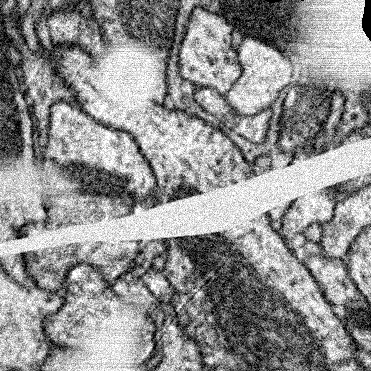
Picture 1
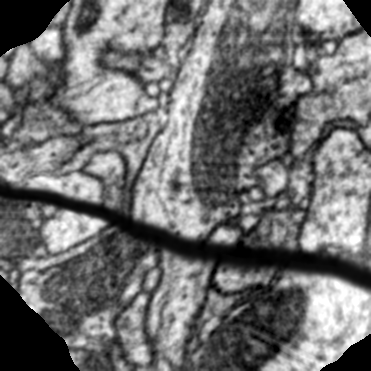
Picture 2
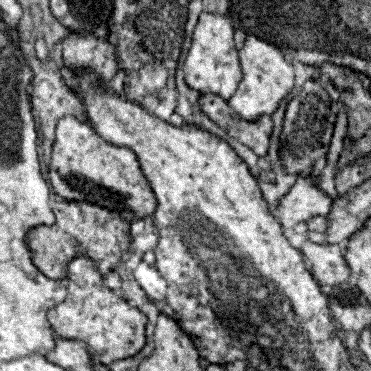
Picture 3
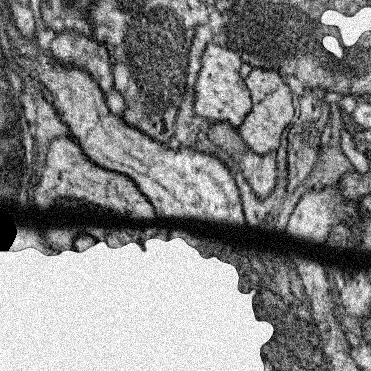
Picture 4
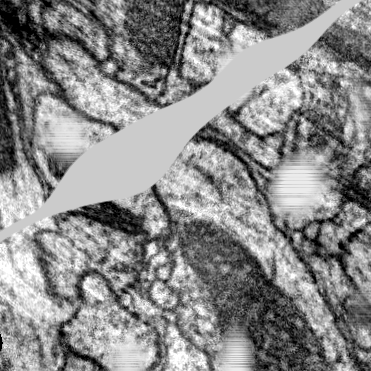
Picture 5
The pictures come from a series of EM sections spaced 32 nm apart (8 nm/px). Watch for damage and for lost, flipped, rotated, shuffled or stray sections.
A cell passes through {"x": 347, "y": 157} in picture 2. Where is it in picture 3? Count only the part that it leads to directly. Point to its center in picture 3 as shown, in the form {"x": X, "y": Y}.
{"x": 92, "y": 314}

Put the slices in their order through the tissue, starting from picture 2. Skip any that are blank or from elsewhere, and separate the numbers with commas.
2, 4, 5, 1, 3

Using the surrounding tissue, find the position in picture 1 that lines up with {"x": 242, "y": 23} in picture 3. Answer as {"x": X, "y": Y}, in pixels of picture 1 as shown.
{"x": 239, "y": 22}

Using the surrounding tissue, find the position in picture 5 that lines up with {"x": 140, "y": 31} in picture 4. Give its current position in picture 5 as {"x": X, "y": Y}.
{"x": 140, "y": 15}

